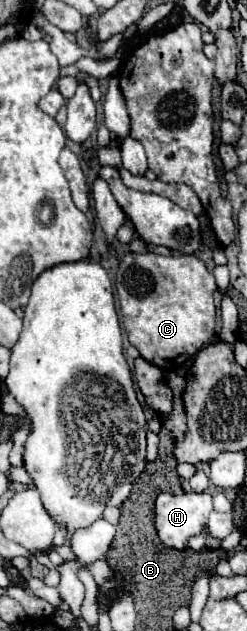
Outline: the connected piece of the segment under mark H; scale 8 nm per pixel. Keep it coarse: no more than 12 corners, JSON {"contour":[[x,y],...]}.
{"contour":[[161,493],[155,501],[159,539],[185,549],[203,531],[209,493]]}

